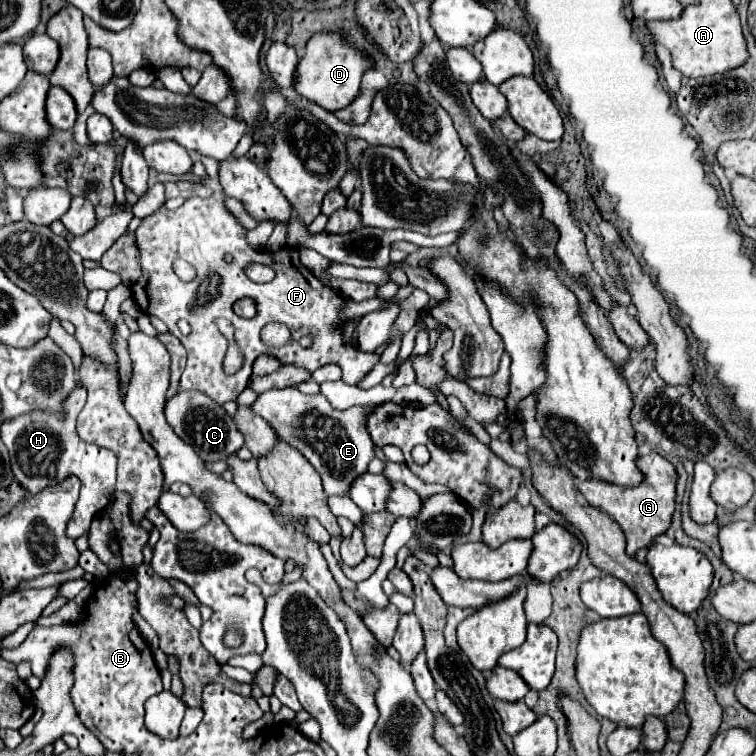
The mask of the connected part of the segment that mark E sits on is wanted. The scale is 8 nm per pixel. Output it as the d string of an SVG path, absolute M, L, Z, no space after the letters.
M296 388L266 390L252 404L252 410L262 416L290 446L298 448L322 478L326 496L348 496L350 484L368 472L374 454L374 442L366 432L364 408L354 406L348 410L336 410L322 396L306 396Z

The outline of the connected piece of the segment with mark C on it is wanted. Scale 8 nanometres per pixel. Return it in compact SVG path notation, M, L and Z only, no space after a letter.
M198 390L176 392L176 396L166 402L166 420L172 430L182 440L186 440L186 444L190 444L194 452L206 462L216 462L234 456L244 446L244 438L238 432L232 416L228 416L220 404L214 404L214 400L210 400Z

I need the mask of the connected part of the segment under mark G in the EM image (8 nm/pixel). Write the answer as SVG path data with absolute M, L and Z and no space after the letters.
M656 452L650 456L640 456L638 466L648 478L636 488L622 488L614 484L604 484L600 480L586 480L578 484L578 490L590 506L598 508L600 512L606 512L612 520L618 522L626 536L626 552L630 556L636 556L638 550L648 548L656 536L664 534L670 528L672 514L676 510L676 468Z

